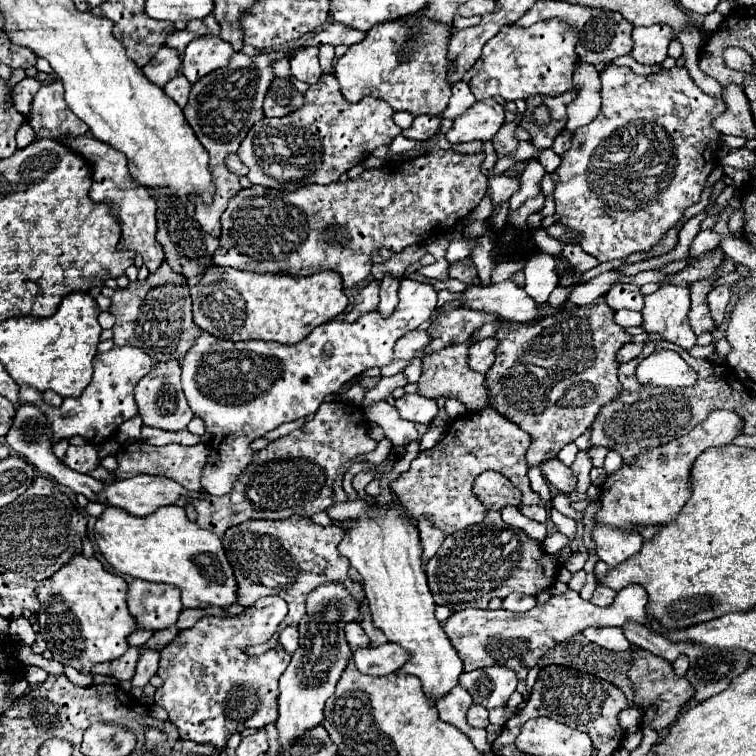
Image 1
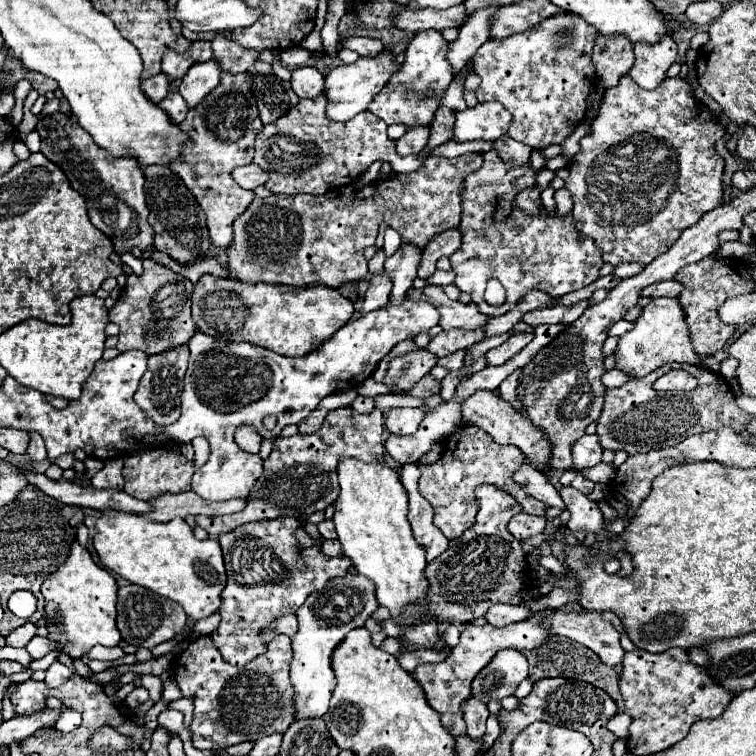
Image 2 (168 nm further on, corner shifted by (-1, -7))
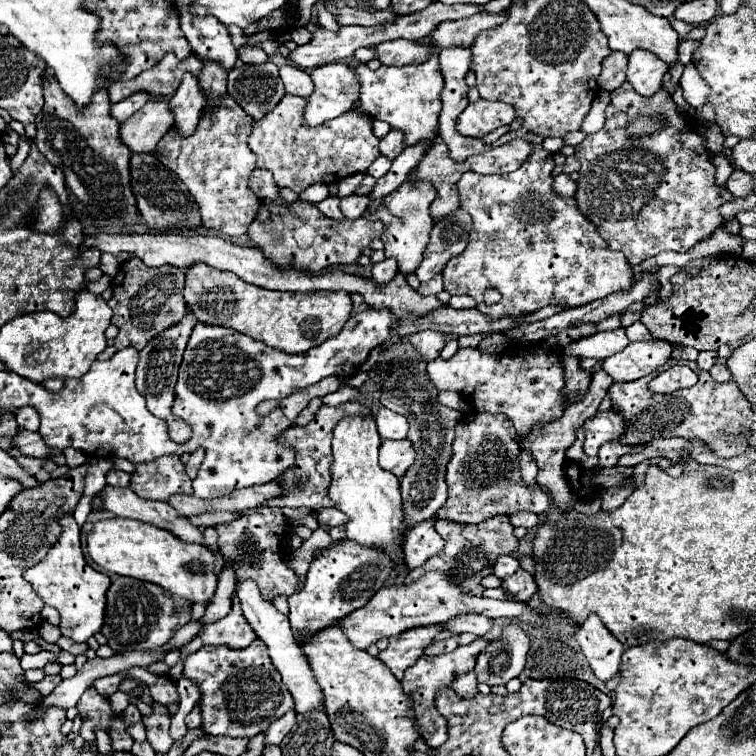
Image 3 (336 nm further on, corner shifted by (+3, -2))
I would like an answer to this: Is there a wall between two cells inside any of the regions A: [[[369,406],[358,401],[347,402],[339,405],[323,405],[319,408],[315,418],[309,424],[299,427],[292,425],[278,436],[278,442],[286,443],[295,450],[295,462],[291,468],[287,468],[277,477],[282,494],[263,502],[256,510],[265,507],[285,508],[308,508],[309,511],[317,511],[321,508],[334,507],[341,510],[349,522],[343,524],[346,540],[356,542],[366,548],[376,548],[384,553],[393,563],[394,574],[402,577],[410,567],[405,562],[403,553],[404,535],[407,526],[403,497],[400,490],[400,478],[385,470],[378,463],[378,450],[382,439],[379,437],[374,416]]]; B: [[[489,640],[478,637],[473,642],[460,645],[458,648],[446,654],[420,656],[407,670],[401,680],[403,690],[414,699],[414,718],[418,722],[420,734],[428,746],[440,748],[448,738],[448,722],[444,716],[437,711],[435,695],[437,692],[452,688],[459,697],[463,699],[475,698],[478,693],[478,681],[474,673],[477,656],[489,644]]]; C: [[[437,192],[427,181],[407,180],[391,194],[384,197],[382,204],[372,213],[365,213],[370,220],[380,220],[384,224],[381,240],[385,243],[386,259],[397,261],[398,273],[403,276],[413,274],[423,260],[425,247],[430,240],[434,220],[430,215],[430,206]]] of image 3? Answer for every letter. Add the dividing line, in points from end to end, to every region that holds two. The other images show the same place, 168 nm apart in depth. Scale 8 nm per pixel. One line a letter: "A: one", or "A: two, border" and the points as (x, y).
A: two, border (370, 415), (346, 415), (332, 430), (329, 467), (331, 478), (327, 495), (334, 506)
B: two, border (473, 671), (460, 674), (452, 682), (451, 687)
C: one

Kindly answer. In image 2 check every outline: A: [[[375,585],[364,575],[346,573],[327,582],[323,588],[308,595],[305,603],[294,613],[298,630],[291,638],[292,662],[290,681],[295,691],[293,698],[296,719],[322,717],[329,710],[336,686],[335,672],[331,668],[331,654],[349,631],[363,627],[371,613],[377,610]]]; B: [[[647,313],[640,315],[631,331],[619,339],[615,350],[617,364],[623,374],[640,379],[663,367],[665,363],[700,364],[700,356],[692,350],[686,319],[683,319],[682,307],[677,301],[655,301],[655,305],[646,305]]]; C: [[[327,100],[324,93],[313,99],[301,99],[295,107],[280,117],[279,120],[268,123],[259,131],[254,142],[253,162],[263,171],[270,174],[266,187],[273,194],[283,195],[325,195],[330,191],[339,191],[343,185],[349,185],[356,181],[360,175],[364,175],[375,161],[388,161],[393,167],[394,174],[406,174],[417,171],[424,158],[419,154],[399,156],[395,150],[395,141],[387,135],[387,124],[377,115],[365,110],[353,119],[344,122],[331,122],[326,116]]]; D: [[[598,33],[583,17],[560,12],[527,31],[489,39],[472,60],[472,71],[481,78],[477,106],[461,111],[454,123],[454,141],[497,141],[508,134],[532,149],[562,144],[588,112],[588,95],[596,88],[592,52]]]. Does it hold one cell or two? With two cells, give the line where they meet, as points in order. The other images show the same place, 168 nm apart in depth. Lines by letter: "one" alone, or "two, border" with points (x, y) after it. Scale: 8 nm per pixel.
A: one
B: one
C: one
D: two, border (479, 102), (496, 100), (510, 113), (512, 120), (508, 126), (508, 133)

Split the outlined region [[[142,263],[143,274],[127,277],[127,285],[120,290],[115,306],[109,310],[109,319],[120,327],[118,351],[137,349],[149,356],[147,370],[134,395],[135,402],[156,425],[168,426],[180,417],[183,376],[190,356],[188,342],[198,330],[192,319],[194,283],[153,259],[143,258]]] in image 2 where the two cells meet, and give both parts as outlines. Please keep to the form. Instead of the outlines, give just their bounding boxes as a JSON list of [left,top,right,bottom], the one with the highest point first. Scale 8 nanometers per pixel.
[[109,258,197,356],[135,344,190,426]]

